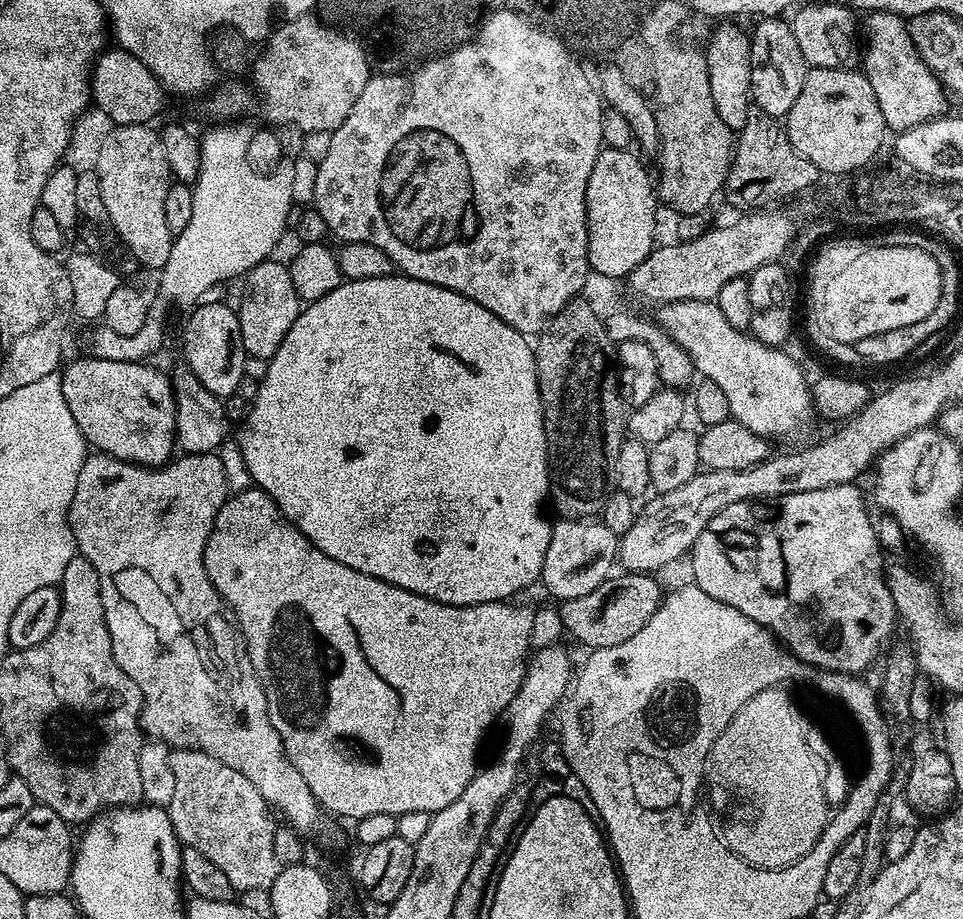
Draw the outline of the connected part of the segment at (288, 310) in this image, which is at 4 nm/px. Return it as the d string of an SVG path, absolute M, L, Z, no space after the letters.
M264 262L247 273L248 289L245 290L240 304L238 303L242 346L251 359L253 356L261 362L271 360L278 346L282 346L286 330L294 326L302 307L300 296L292 288L287 267L283 263L281 265L270 263Z

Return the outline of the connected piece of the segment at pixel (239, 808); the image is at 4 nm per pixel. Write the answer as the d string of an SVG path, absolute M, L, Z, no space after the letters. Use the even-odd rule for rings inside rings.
M176 750L171 755L168 764L172 767L172 801L167 801L166 807L181 845L198 850L198 854L206 854L206 858L230 878L230 886L234 886L237 893L271 888L282 867L274 858L274 834L278 824L272 821L273 809L266 798L258 794L258 786L254 786L246 774L230 770L226 762L218 762L218 758L205 752Z

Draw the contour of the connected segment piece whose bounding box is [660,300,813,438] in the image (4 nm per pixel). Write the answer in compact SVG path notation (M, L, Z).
M670 300L660 312L660 324L672 343L678 345L696 366L703 379L718 382L722 394L730 402L731 419L765 438L788 436L799 424L808 420L808 408L813 407L809 381L804 381L804 372L797 361L792 360L784 350L771 344L764 344L755 338L749 338L743 331L732 329L722 316L722 311L711 300Z

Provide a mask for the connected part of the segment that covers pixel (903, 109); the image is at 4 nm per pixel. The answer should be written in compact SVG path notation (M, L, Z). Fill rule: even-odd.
M869 12L862 20L862 71L878 100L885 129L899 134L945 111L946 89L921 58L908 33L905 17L889 12Z

